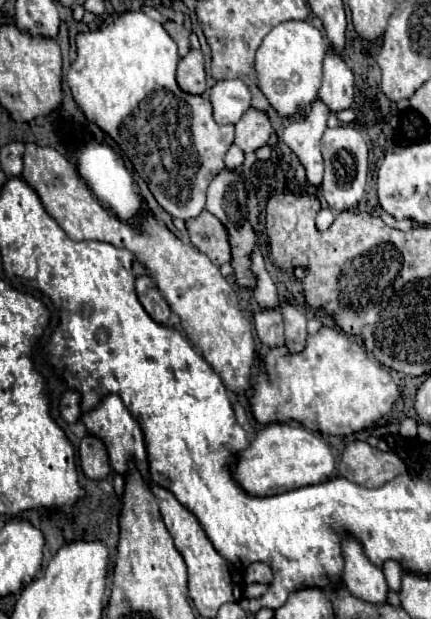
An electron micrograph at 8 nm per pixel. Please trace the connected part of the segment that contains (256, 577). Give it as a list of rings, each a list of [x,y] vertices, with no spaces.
[[[251,563],[245,571],[245,581],[247,583],[271,583],[273,581],[273,571],[267,563]]]

